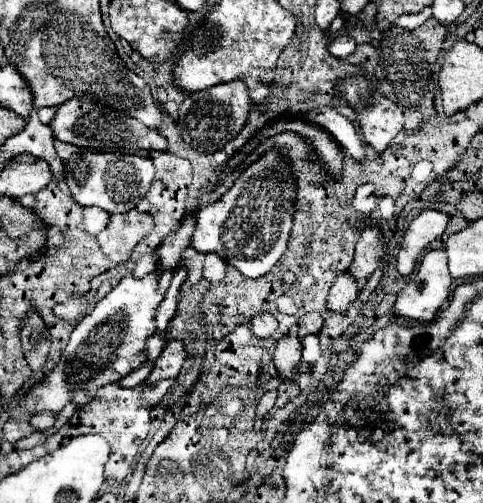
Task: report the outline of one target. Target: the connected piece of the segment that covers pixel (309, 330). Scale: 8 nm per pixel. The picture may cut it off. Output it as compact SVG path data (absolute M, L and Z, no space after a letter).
M309 312L309 314L305 314L305 316L299 320L299 330L297 330L297 334L299 334L299 338L305 338L307 334L317 334L317 332L321 330L321 326L323 326L321 314Z

